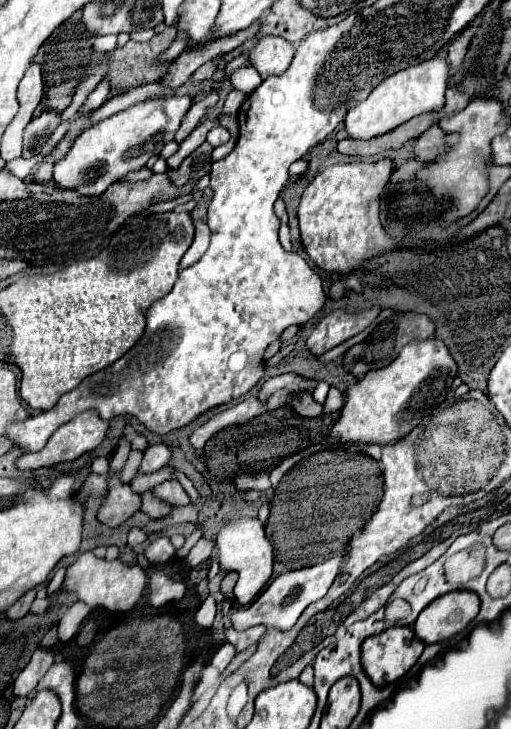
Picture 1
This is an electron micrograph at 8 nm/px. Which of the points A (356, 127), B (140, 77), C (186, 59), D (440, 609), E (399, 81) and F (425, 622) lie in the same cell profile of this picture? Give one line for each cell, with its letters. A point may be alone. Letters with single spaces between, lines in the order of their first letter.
A E
B
C
D F

